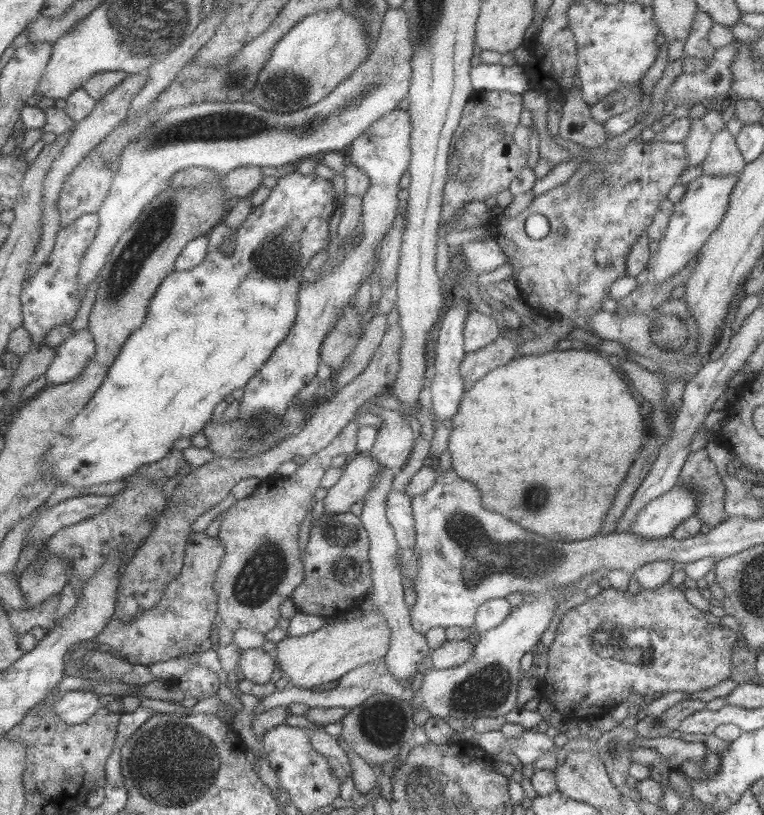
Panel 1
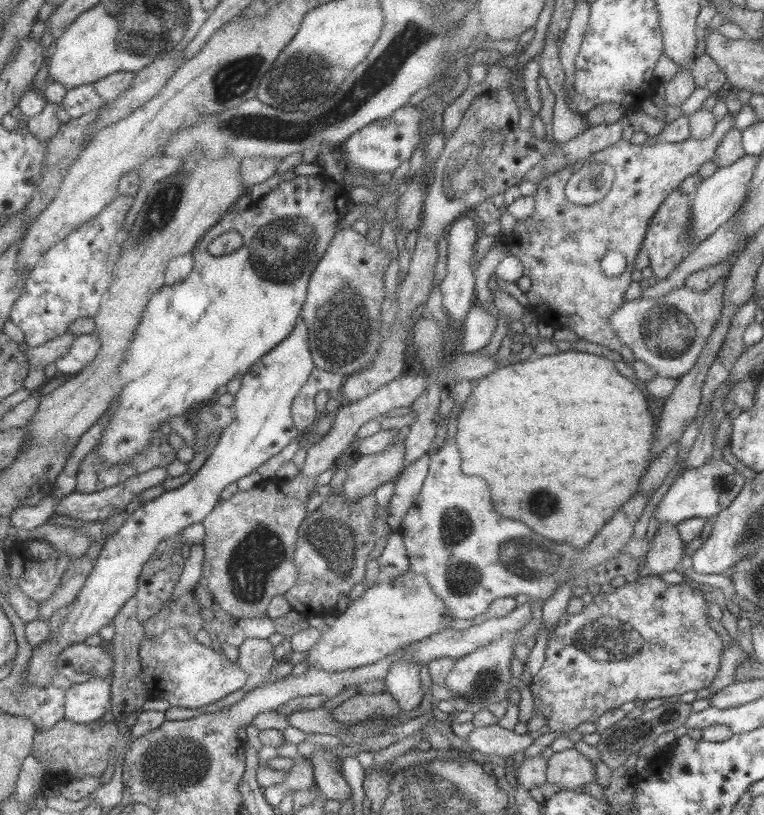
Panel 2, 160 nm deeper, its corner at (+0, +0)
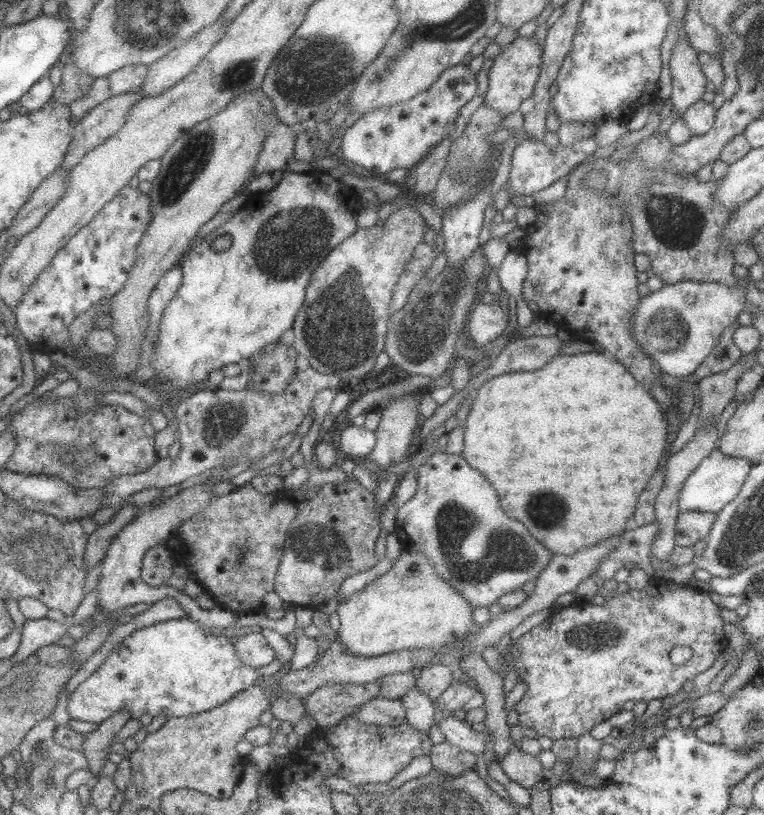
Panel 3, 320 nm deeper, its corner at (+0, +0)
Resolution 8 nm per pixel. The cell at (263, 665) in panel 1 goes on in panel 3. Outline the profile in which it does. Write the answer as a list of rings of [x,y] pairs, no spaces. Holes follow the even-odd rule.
[[[261,632],[240,636],[234,643],[234,649],[239,660],[253,669],[266,666],[275,657],[274,649],[267,644]]]

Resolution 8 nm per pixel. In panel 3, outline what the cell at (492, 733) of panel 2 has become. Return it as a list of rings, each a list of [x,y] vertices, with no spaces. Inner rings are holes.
[[[452,716],[439,720],[436,728],[449,744],[468,750],[469,752],[483,752],[484,744],[492,742],[490,732],[475,732],[463,720]]]

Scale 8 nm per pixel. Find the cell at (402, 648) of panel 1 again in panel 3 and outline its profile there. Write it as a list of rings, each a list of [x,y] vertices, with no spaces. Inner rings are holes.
[[[415,686],[408,688],[408,693],[399,698],[399,701],[406,710],[406,723],[417,732],[428,732],[436,711],[434,702],[419,692]]]

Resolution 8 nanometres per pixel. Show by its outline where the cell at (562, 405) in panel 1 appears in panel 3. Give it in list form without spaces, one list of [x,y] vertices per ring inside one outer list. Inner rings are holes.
[[[595,350],[575,355],[568,355],[566,351],[563,351],[553,357],[551,362],[545,364],[541,370],[506,372],[494,376],[474,392],[473,403],[470,407],[471,410],[462,424],[463,432],[465,432],[462,458],[467,460],[467,464],[471,468],[479,470],[491,482],[491,486],[495,488],[495,492],[499,496],[503,512],[509,518],[519,520],[529,530],[529,534],[553,555],[571,556],[578,550],[597,546],[611,537],[617,537],[630,527],[629,516],[635,510],[637,496],[645,488],[649,476],[657,470],[659,460],[665,454],[665,448],[669,444],[667,442],[667,422],[665,422],[657,402],[653,402],[651,394],[647,392],[647,386],[633,380],[633,376],[619,361],[609,357],[606,353],[598,353]]]

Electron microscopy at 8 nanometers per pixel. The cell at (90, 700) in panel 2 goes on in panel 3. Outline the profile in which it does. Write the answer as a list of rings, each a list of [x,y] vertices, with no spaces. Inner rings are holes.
[[[172,618],[138,628],[123,638],[99,668],[71,692],[66,702],[66,711],[70,719],[94,722],[97,725],[120,710],[126,710],[131,719],[139,719],[143,714],[149,714],[151,718],[184,717],[218,707],[236,692],[249,688],[261,678],[265,676],[260,676],[255,669],[239,660],[234,644],[229,641],[229,632],[218,636],[204,634],[203,628],[195,621]]]

